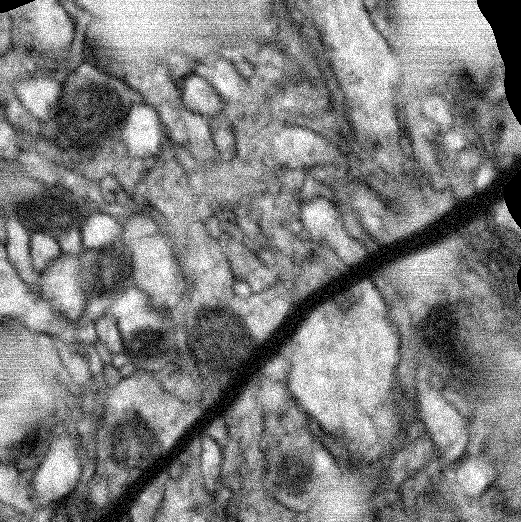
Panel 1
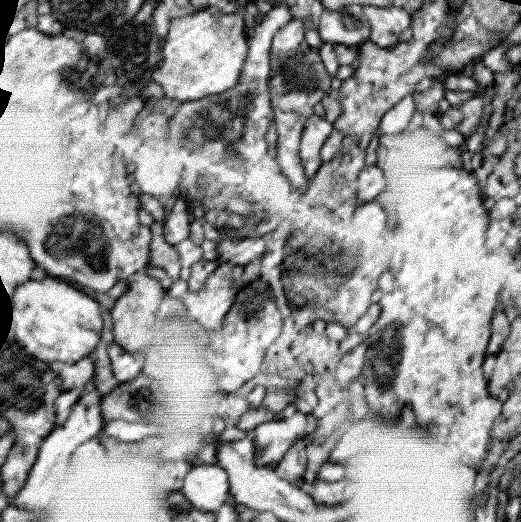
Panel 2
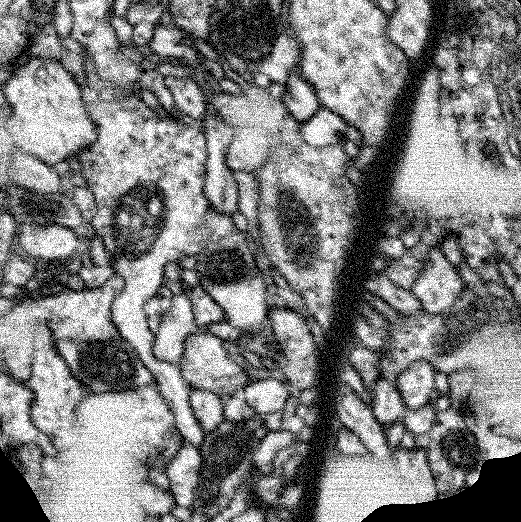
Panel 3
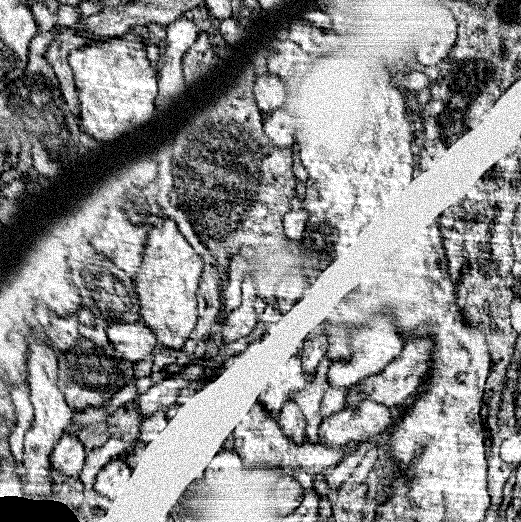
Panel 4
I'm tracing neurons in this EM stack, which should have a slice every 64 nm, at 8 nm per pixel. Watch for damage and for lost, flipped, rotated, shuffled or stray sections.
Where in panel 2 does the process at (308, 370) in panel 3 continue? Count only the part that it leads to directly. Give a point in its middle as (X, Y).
(235, 353)

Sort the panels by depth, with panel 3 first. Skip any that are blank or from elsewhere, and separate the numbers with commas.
3, 1, 4, 2

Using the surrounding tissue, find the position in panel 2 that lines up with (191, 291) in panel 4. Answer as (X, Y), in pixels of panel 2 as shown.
(258, 354)

